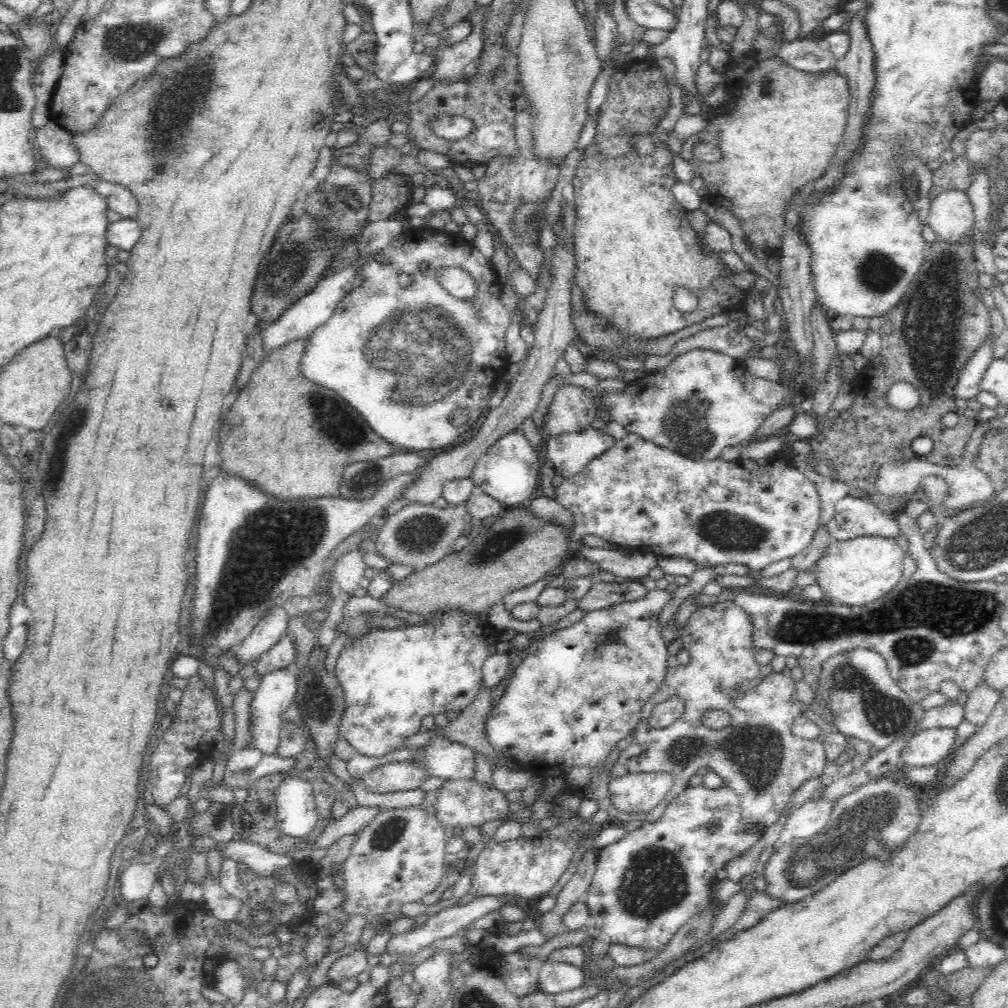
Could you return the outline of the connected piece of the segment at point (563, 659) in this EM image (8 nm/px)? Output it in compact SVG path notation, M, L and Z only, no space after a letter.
M656 589L648 591L644 598L638 600L621 602L620 604L609 606L605 609L593 610L582 616L578 622L574 622L572 626L567 628L553 630L550 634L542 637L542 640L534 642L526 654L526 658L522 660L520 666L516 668L512 680L506 686L502 696L496 701L491 709L490 715L486 722L486 738L495 750L501 750L510 754L513 762L520 767L522 771L531 772L534 777L545 779L549 776L558 777L565 776L566 771L571 767L589 766L594 769L593 774L606 771L609 764L606 760L608 754L616 748L618 741L626 738L628 734L632 734L640 724L642 716L642 708L646 702L650 700L654 692L660 690L666 672L668 672L668 644L667 640L663 640L662 636L657 633L657 617L662 612L666 601L669 599L670 593L666 590Z

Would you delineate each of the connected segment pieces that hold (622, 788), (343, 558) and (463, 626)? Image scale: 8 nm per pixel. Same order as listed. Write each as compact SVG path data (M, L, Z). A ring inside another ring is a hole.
M667 772L632 773L615 779L609 787L618 810L649 812L666 798L672 778Z
M356 549L341 554L334 561L333 579L339 584L339 588L348 594L360 594L360 581L364 577L367 568L362 559L363 551Z
M436 609L424 615L424 624L404 621L398 628L371 626L363 635L345 644L337 658L335 673L346 697L346 712L338 730L339 738L348 739L358 749L358 754L378 757L404 748L404 740L420 730L425 716L448 710L461 713L478 696L484 661L498 652L496 644L501 638L500 631L490 626L483 618L484 614L472 611Z

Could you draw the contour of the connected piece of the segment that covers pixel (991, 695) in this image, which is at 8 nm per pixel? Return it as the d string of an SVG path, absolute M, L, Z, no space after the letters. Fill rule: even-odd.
M984 678L969 692L964 708L964 720L981 727L986 724L994 706L1000 700L1000 689L984 681Z

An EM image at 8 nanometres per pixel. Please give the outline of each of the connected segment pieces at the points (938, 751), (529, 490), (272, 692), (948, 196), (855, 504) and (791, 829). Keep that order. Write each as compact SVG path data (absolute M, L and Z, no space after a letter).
M956 727L920 729L902 747L900 762L914 767L932 767L962 744L964 740L958 736Z
M518 429L487 448L475 462L470 477L476 486L484 489L492 498L506 506L517 507L528 503L536 494L536 482L542 465L538 459L538 453Z
M290 663L288 666L275 668L266 671L260 678L259 687L252 702L252 733L256 744L254 748L262 751L264 754L274 755L280 748L280 725L282 724L283 712L295 702L295 696L298 688L298 665Z
M946 187L933 196L928 224L936 236L946 240L959 239L974 224L974 207L967 189Z
M852 496L836 503L834 516L826 529L832 541L850 540L860 535L896 539L902 534L892 513L882 511L869 500Z
M824 798L811 799L786 818L777 845L788 844L794 838L806 838L823 830L830 822L835 802Z

